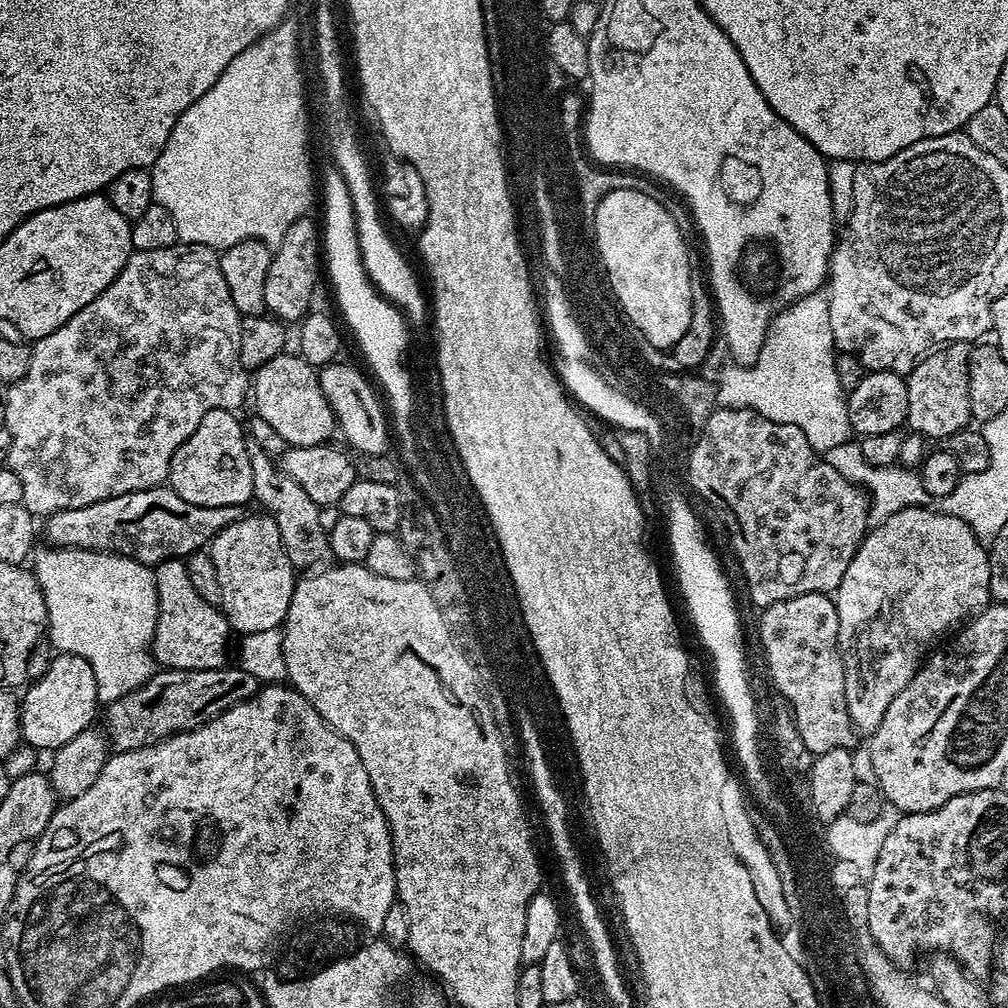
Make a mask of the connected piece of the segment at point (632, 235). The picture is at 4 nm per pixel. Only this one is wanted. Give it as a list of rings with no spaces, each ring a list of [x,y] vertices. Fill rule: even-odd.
[[[638,190],[616,192],[604,200],[597,216],[600,248],[620,300],[639,329],[647,332],[644,344],[664,350],[672,349],[686,326],[690,326],[690,278],[694,275],[688,261],[688,244],[667,206],[665,201],[655,200]]]

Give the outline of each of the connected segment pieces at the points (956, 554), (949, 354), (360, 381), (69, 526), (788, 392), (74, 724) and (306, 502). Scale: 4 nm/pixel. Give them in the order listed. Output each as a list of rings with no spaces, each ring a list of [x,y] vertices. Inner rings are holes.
[[[932,506],[903,508],[902,510],[898,510],[898,514],[879,521],[865,535],[863,542],[860,544],[860,549],[854,554],[850,566],[846,566],[846,574],[834,593],[838,618],[840,619],[838,638],[840,639],[840,650],[844,657],[846,706],[852,719],[852,725],[856,727],[857,733],[870,734],[873,732],[878,726],[878,722],[882,722],[883,716],[886,715],[886,710],[890,706],[890,702],[894,702],[894,698],[898,694],[902,694],[902,690],[906,690],[910,678],[914,678],[914,674],[919,670],[920,665],[924,663],[926,657],[929,655],[930,649],[933,646],[939,645],[953,630],[959,629],[965,622],[971,620],[979,612],[984,611],[990,603],[991,594],[988,548],[974,534],[974,530],[970,530],[970,526],[966,526],[966,522],[962,522],[962,518],[946,514]]]
[[[957,342],[937,347],[929,351],[908,373],[908,418],[907,427],[921,432],[924,436],[933,436],[936,442],[945,436],[969,427],[972,420],[970,410],[970,386],[968,385],[967,343]]]
[[[333,362],[325,364],[319,369],[322,394],[331,406],[336,416],[339,431],[357,449],[357,453],[365,456],[383,456],[388,449],[388,424],[384,421],[385,409],[380,409],[381,397],[374,387],[373,381],[367,375],[363,376],[352,364]],[[372,384],[373,388],[372,389]],[[376,392],[377,396],[376,397]],[[380,399],[380,400],[379,400]]]
[[[161,486],[148,488],[144,492],[118,494],[114,498],[106,498],[102,502],[94,502],[90,506],[82,506],[74,510],[62,510],[47,517],[48,541],[53,548],[85,548],[91,552],[115,552],[129,556],[139,564],[155,566],[164,560],[186,558],[192,552],[201,551],[211,545],[212,539],[226,526],[240,520],[246,514],[240,506],[194,506],[182,498],[172,488]]]
[[[823,291],[812,292],[801,300],[795,300],[774,317],[753,364],[731,366],[721,374],[716,384],[716,403],[722,408],[753,408],[774,422],[798,426],[817,454],[829,452],[834,446],[842,446],[842,442],[852,440],[854,436],[846,393],[839,385],[835,369],[837,353],[834,334],[830,330],[828,297]]]
[[[53,655],[50,670],[31,687],[20,700],[20,734],[25,745],[55,750],[70,742],[70,738],[78,738],[82,730],[93,727],[92,719],[98,716],[98,686],[86,658]]]
[[[252,442],[248,446],[248,457],[250,458],[250,474],[252,475],[252,495],[255,503],[260,503],[265,513],[276,517],[278,534],[282,538],[282,546],[286,550],[286,558],[292,563],[293,569],[312,570],[323,565],[324,559],[329,559],[329,533],[322,530],[318,523],[318,510],[320,505],[284,473],[283,468],[271,455],[264,452],[259,443]]]

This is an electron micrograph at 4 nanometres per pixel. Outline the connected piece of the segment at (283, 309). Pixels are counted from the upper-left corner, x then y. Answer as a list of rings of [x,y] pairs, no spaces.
[[[305,214],[286,230],[286,234],[275,245],[270,262],[270,270],[266,274],[266,290],[264,291],[265,309],[281,322],[299,322],[308,315],[313,307],[312,295],[316,292],[316,283],[322,276],[322,232]]]

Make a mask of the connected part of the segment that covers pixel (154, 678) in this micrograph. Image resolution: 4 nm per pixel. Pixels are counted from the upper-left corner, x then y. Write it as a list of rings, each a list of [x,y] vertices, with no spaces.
[[[239,666],[210,670],[156,670],[141,688],[113,700],[103,709],[102,731],[116,752],[133,752],[175,736],[177,732],[201,728],[242,701],[253,699],[261,687],[254,674],[246,674],[246,670]]]

